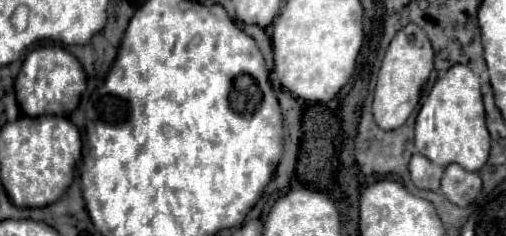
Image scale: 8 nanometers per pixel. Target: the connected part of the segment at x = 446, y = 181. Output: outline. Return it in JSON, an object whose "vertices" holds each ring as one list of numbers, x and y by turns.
{"vertices":[[458,164,446,166,442,176,442,192,452,204,466,208,476,200,480,188,482,188,482,180,478,174,466,172]]}

